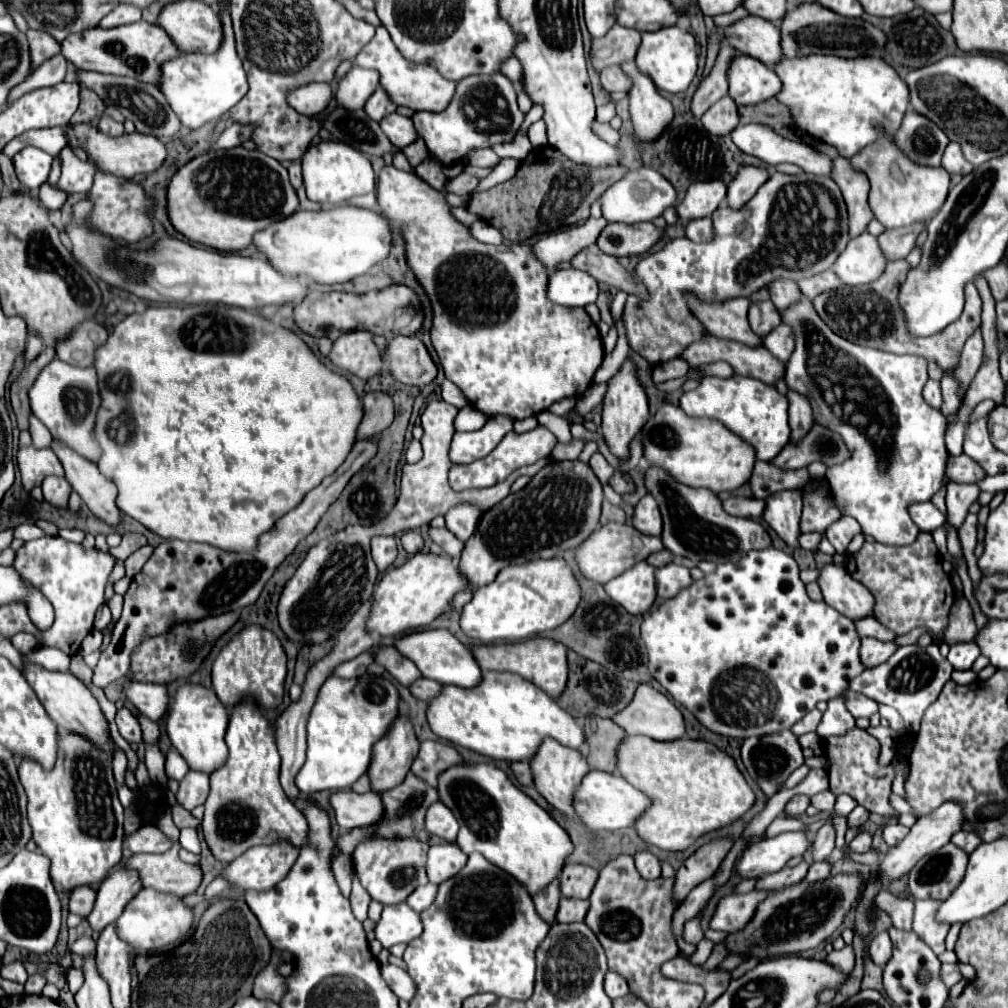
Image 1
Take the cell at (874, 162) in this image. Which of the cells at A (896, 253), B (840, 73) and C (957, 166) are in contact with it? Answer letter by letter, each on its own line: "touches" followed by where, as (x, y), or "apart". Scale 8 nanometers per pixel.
A: touches (905, 226)
B: touches (869, 145)
C: touches (947, 172)

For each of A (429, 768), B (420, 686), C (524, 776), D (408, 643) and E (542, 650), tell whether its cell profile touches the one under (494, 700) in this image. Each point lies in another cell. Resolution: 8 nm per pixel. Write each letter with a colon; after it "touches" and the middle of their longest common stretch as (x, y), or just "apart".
A: touches (448, 742)
B: touches (437, 696)
C: touches (520, 761)
D: touches (465, 688)
E: touches (524, 679)

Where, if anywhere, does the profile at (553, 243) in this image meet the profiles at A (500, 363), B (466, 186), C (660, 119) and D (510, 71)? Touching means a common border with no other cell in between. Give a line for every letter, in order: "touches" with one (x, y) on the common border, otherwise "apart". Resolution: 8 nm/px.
A: touches (539, 261)
B: apart
C: apart
D: apart

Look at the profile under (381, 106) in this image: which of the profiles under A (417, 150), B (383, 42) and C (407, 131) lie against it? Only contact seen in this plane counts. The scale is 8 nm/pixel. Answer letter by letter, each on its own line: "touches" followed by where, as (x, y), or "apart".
A: apart
B: touches (389, 96)
C: touches (386, 114)

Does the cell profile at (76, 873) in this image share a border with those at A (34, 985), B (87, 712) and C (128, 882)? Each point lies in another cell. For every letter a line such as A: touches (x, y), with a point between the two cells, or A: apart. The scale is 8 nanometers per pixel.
A: apart
B: touches (87, 739)
C: touches (105, 875)

